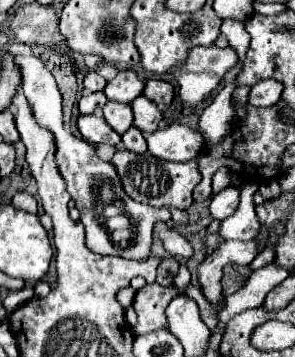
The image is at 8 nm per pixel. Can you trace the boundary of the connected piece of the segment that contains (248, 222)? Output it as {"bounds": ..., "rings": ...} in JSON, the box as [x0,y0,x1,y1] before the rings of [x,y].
{"bounds":[219,183,261,241],"rings":[[[245,183],[243,185],[243,199],[239,203],[239,209],[221,221],[219,235],[223,239],[235,239],[251,241],[257,237],[261,225],[255,215],[255,203],[253,203],[253,193],[257,191],[257,183]]]}

